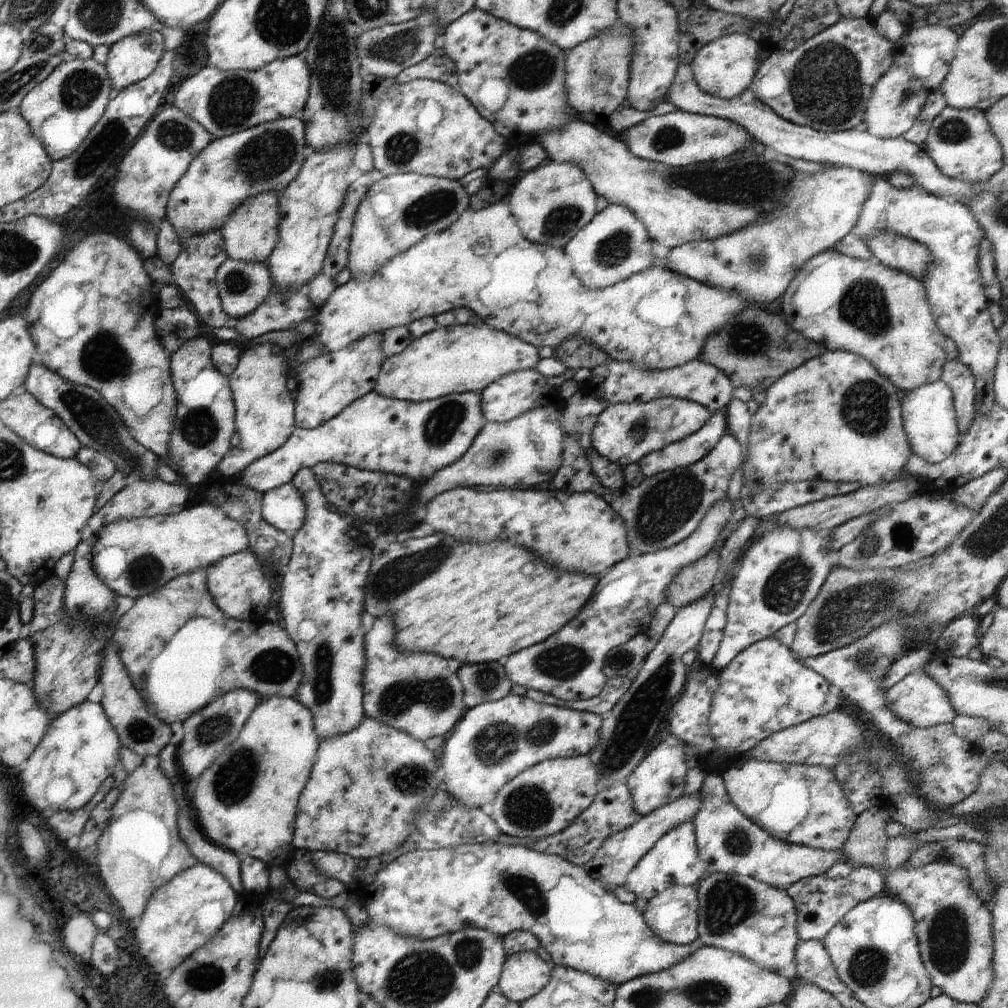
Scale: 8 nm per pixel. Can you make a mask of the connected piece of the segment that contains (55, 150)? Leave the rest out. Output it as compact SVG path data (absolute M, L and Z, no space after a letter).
M93 58L73 59L62 62L46 80L40 82L22 100L18 110L30 124L34 136L42 142L46 154L50 158L62 158L74 153L84 143L90 130L104 116L114 93L105 64L98 64Z

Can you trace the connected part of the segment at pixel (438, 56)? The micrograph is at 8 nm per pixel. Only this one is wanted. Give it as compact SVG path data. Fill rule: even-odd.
M439 45L434 54L430 54L428 58L414 64L406 70L402 70L396 78L399 84L412 82L419 79L431 79L454 89L459 89L458 72L456 72L456 64L452 58L445 54L444 48Z

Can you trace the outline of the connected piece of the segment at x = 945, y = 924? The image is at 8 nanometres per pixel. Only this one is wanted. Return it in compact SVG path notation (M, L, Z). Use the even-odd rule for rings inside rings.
M943 856L923 867L905 869L899 867L892 872L883 871L885 893L898 898L912 914L915 934L919 944L922 963L930 976L932 986L940 988L943 995L957 1002L978 1005L990 990L994 980L992 956L994 942L991 914L976 890L971 890L967 870L957 866Z

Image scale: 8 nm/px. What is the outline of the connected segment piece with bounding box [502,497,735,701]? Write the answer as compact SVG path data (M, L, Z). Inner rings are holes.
M728 497L722 498L716 502L716 506L712 510L706 512L704 520L694 530L694 534L690 534L690 537L682 540L680 544L654 553L626 558L614 565L611 571L608 570L606 575L602 574L600 577L604 578L604 582L596 584L594 596L584 604L583 610L578 612L576 618L572 618L562 630L558 630L550 639L545 639L540 644L520 650L520 652L503 659L503 668L511 683L523 686L527 690L533 689L550 694L550 696L564 701L582 701L598 696L607 682L603 674L603 667L608 652L628 643L636 634L647 633L656 608L659 608L660 604L666 600L666 588L670 586L670 582L676 578L676 574L680 574L682 568L692 566L694 562L698 562L702 556L706 556L710 550L713 550L718 535L724 529L726 522L730 520L734 508L735 506L732 506Z

